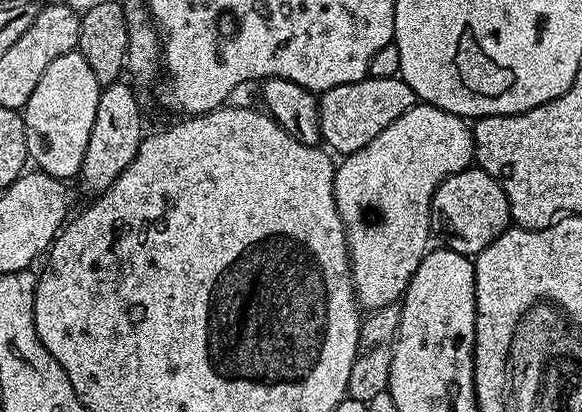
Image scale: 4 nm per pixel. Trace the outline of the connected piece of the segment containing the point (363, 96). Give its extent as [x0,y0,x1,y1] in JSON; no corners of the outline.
[318,76,417,156]

